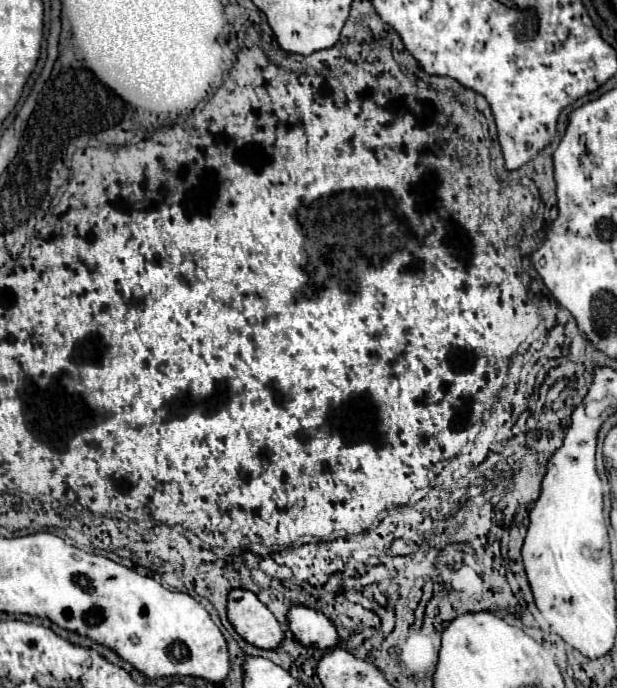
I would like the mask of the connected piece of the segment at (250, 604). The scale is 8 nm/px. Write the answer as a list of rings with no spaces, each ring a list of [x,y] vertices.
[[[231,590],[227,614],[235,630],[257,648],[275,650],[285,638],[273,612],[249,590]]]

